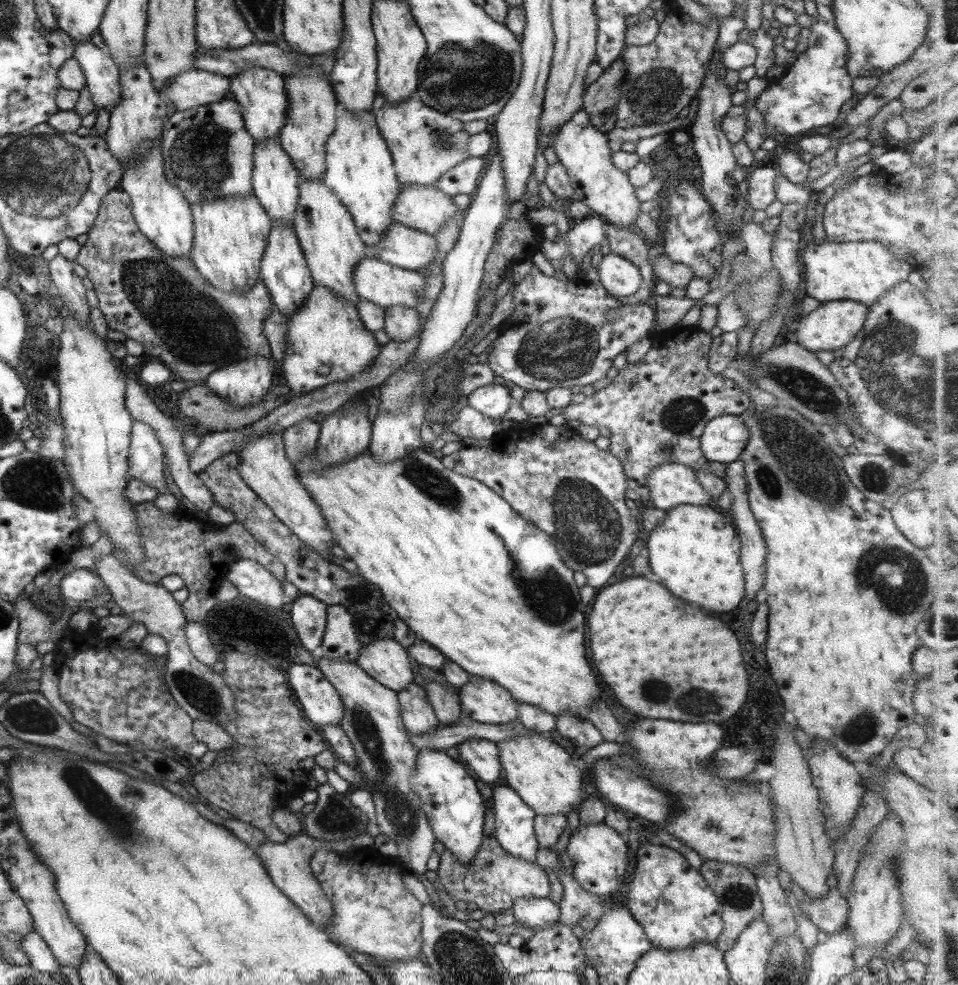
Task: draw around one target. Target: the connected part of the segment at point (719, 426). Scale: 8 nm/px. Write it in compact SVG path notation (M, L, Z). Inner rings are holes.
M740 416L714 418L701 436L701 449L710 462L728 464L739 459L749 441L750 429Z

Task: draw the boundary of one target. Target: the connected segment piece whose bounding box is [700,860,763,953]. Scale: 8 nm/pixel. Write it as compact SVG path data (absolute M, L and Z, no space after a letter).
M707 860L701 868L700 874L706 879L706 883L718 898L725 924L715 945L723 953L728 952L738 942L742 931L746 930L753 920L763 916L763 905L756 885L755 874L744 865L719 860Z

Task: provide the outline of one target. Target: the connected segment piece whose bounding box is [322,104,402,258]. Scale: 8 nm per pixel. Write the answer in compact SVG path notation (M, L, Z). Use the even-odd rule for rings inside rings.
M341 104L336 109L336 130L328 141L323 182L348 209L358 236L368 248L368 256L378 258L381 242L395 223L391 215L402 185L398 182L388 145L379 133L371 112L348 112Z

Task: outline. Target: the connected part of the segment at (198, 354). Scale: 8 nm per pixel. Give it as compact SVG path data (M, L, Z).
M116 188L106 194L94 224L87 232L88 239L74 260L86 269L87 278L93 283L93 290L98 297L97 308L106 317L108 329L122 332L127 339L140 343L144 347L144 355L158 358L173 372L175 379L188 380L195 385L206 385L208 375L215 370L253 356L263 356L272 366L276 366L263 330L272 302L262 280L258 281L254 289L246 290L246 293L226 293L212 287L196 270L190 255L172 258L158 250L140 232L132 210L132 201L126 191Z

